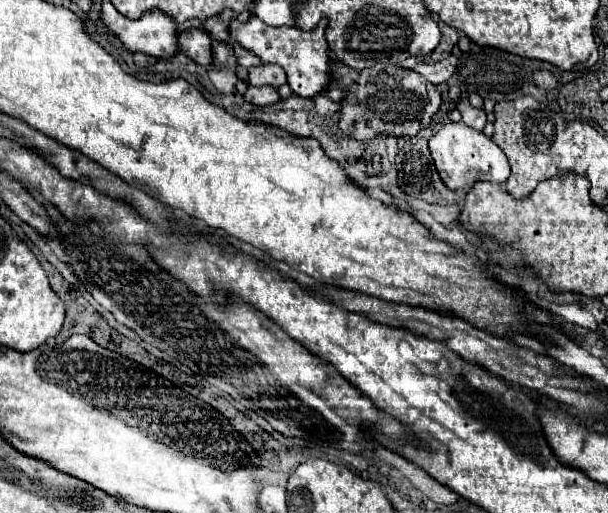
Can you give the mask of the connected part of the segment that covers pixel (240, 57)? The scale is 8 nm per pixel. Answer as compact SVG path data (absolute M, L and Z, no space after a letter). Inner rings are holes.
M235 43L233 45L233 49L235 49L235 57L237 57L237 63L241 65L241 67L253 67L253 65L261 65L261 59L255 55L255 53L251 53L251 51L247 51L247 49L243 49L239 43Z

